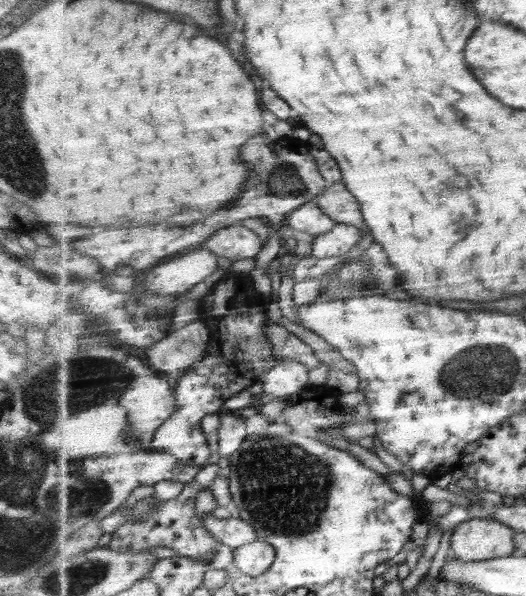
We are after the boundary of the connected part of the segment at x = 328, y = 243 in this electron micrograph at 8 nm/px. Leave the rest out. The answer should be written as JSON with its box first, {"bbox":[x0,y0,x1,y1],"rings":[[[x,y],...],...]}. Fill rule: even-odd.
{"bbox":[313,223,362,258],"rings":[[[339,223],[331,232],[316,236],[313,255],[318,258],[344,256],[362,240],[358,226]]]}

